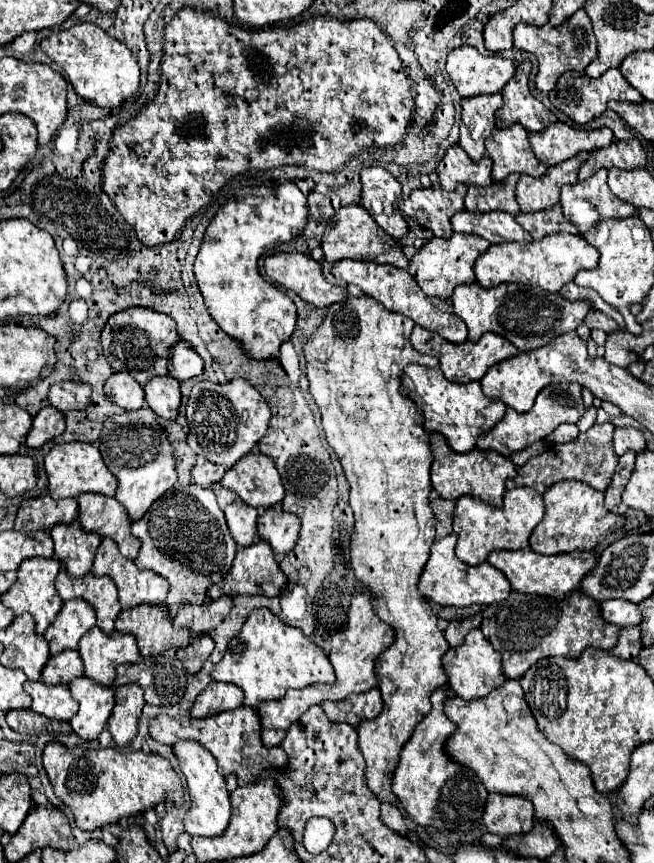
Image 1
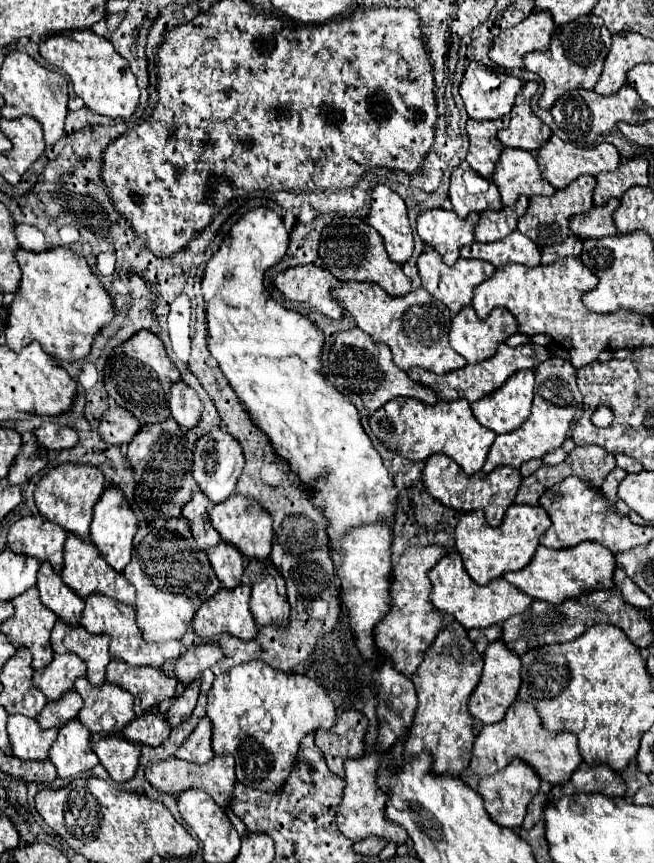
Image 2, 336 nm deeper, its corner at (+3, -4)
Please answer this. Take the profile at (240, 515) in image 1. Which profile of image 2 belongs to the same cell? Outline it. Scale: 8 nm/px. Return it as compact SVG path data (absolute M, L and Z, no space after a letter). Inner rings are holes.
M219 542L211 550L207 550L207 558L215 570L215 576L221 582L221 588L233 590L241 584L245 558L239 554L239 550L235 550L235 546Z

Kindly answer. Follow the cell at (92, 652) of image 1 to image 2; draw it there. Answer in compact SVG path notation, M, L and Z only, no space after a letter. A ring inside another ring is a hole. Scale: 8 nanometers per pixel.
M79 678L73 690L85 702L79 712L79 720L93 734L119 734L123 726L127 726L135 718L131 694L119 690L119 686L115 684L105 682L103 686L95 688L87 682L87 678Z

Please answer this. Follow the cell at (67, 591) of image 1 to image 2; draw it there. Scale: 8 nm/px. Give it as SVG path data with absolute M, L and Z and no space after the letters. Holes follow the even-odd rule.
M57 622L51 632L51 648L55 654L73 652L87 664L87 680L91 686L101 686L105 682L105 670L111 660L105 636L87 634L81 626L71 628Z

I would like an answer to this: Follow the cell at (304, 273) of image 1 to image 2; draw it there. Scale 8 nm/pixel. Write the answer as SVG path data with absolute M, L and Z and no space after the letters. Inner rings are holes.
M315 264L289 268L277 274L275 286L291 302L305 302L333 320L345 316L343 306L331 296L331 290L339 288L341 282L325 268Z

